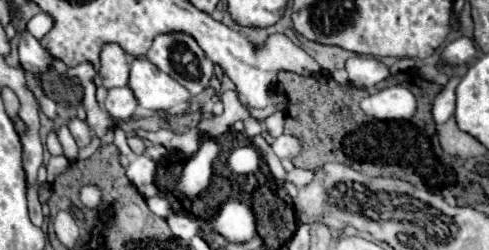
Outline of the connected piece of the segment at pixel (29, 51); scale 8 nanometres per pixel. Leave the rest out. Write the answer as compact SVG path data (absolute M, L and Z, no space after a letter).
M23 28L17 34L17 52L19 52L19 62L25 70L31 72L45 72L51 64L51 56L49 52L41 46L41 42L37 38L33 38L29 34L27 28Z

